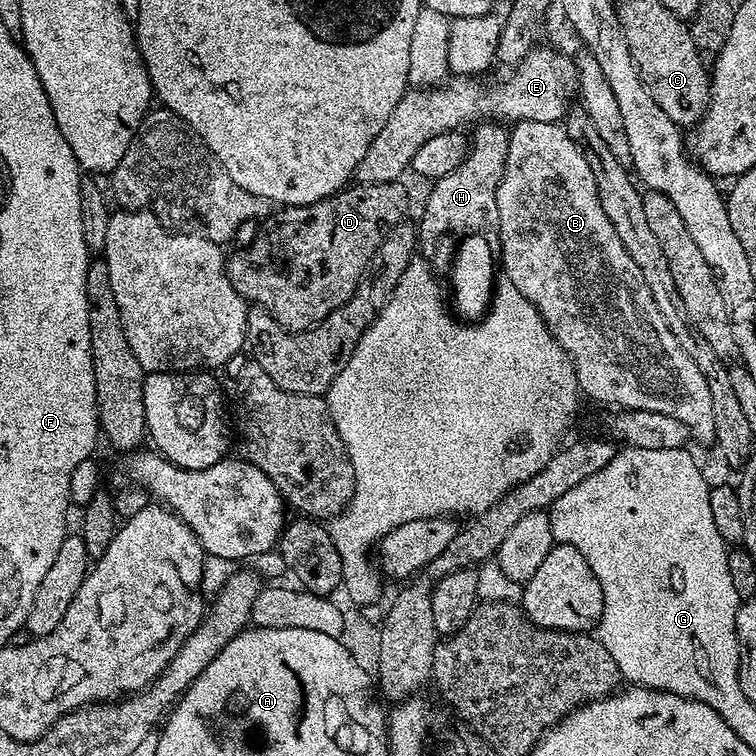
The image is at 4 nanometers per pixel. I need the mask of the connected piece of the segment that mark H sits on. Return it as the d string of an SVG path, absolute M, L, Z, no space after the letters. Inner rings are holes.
M480 122L471 129L468 156L450 174L431 185L417 229L417 251L435 271L447 271L458 241L475 230L499 227L497 194L506 170L509 129L500 122Z

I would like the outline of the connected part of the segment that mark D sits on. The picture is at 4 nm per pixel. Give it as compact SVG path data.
M391 180L390 182L378 182L377 184L353 183L351 186L345 186L339 192L328 196L325 200L319 200L313 204L297 204L295 206L284 206L279 210L273 211L272 215L264 217L257 230L257 236L254 242L237 247L236 253L229 255L226 260L226 271L230 278L230 286L238 290L238 294L249 305L262 308L265 312L280 323L281 326L290 332L304 332L307 328L313 328L316 324L321 324L331 312L338 310L340 304L344 304L352 297L354 290L360 284L364 273L368 270L368 264L372 261L372 256L378 250L378 246L388 235L390 229L395 224L401 223L405 219L404 211L408 208L408 192L403 188L403 183Z

